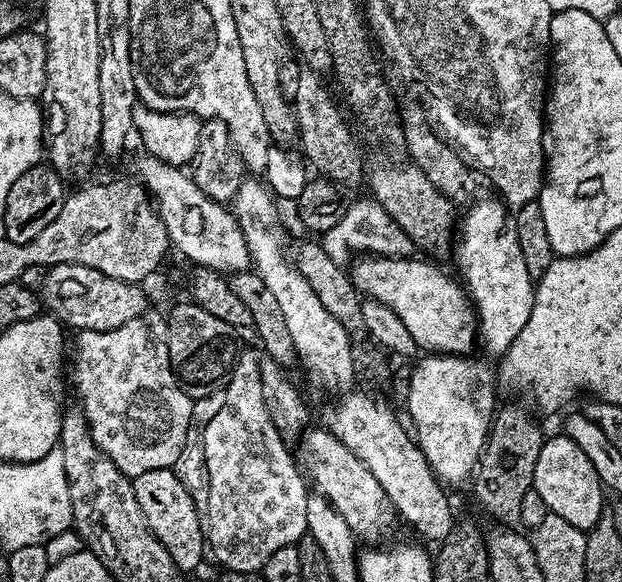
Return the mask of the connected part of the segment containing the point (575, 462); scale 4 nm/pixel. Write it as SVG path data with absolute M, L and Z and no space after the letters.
M559 432L556 438L548 437L544 441L541 452L537 456L537 464L533 472L533 487L545 500L550 513L561 516L561 520L569 520L573 528L584 532L592 530L604 517L603 494L605 487L600 482L589 456L577 448L577 444L566 433Z

